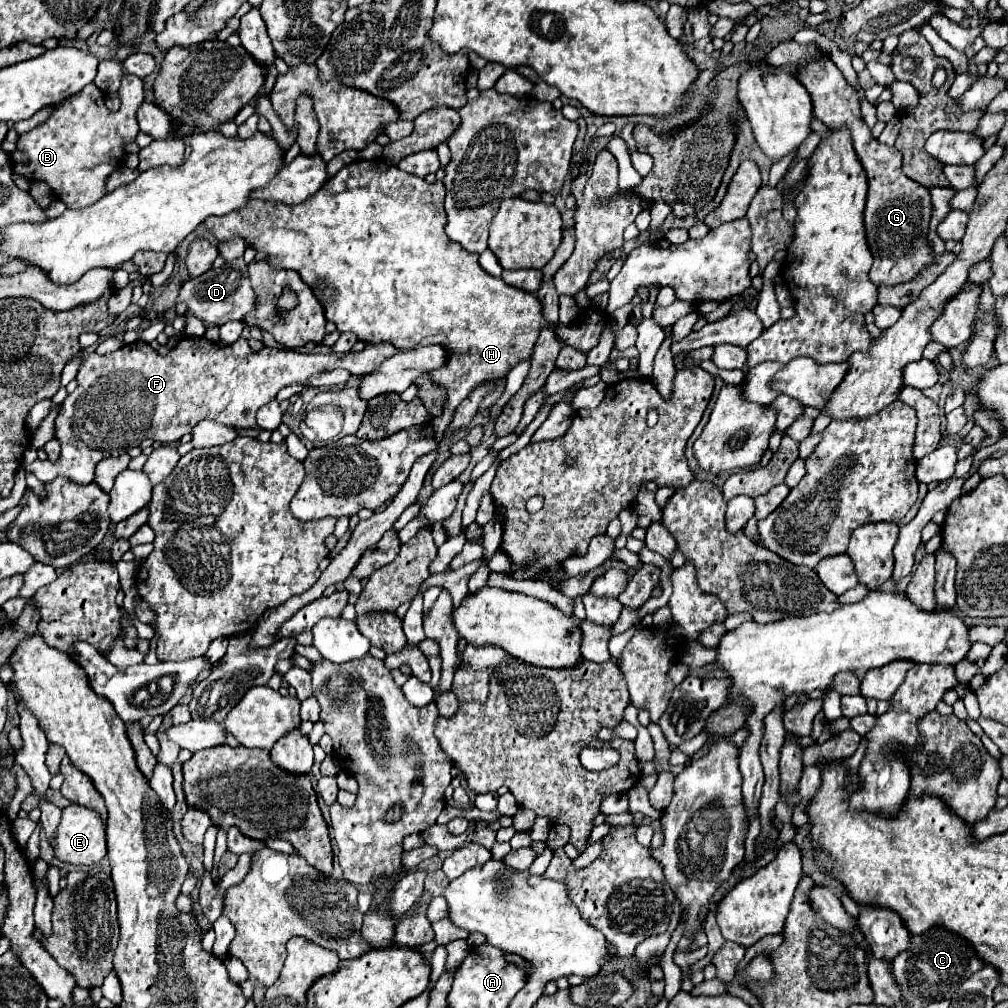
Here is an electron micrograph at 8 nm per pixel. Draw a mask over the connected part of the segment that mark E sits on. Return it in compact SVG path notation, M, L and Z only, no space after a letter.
M69 804L67 808L61 810L61 822L53 838L53 852L61 862L67 862L67 864L75 864L75 866L97 864L107 854L105 822L99 820L99 814L95 810L81 808L77 804Z

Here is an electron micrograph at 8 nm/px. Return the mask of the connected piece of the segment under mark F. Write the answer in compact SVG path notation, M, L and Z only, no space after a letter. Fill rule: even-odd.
M183 338L179 344L167 354L161 356L145 342L133 342L125 344L123 348L99 356L97 352L89 354L77 372L77 388L73 394L65 398L61 404L61 410L55 418L55 436L61 442L61 454L57 462L35 460L31 464L24 464L27 472L33 472L39 482L51 482L59 476L69 478L77 484L89 484L93 480L95 464L107 456L115 456L121 452L127 452L133 446L139 446L145 438L171 444L177 442L181 436L189 434L193 426L197 426L201 420L213 420L223 426L233 428L253 428L255 414L261 406L269 404L277 392L291 384L305 386L307 380L315 374L321 374L321 370L335 370L345 368L355 376L371 374L383 360L403 352L401 348L381 342L381 344L367 344L361 352L347 352L343 358L331 354L307 354L307 352L295 352L295 350L279 350L279 348L261 348L259 352L253 352L245 338L239 338L235 344L219 348L217 344L205 340L205 338Z

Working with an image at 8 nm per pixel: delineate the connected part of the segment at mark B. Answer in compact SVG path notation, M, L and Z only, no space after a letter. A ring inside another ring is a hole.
M125 74L121 78L119 98L119 112L109 112L105 94L91 82L63 104L51 106L51 116L43 124L19 136L17 150L13 152L13 172L29 180L45 180L69 210L95 204L105 194L105 178L123 158L123 146L133 142L139 132L137 110L143 104L141 80Z

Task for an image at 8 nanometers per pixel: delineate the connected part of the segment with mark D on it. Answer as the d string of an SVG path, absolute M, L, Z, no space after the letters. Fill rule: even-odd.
M237 258L233 262L225 262L221 268L211 268L209 272L187 280L177 294L175 304L179 302L185 302L187 312L209 326L219 326L229 320L241 320L249 312L249 308L255 306L255 292L247 278L247 264L243 262L243 258Z

